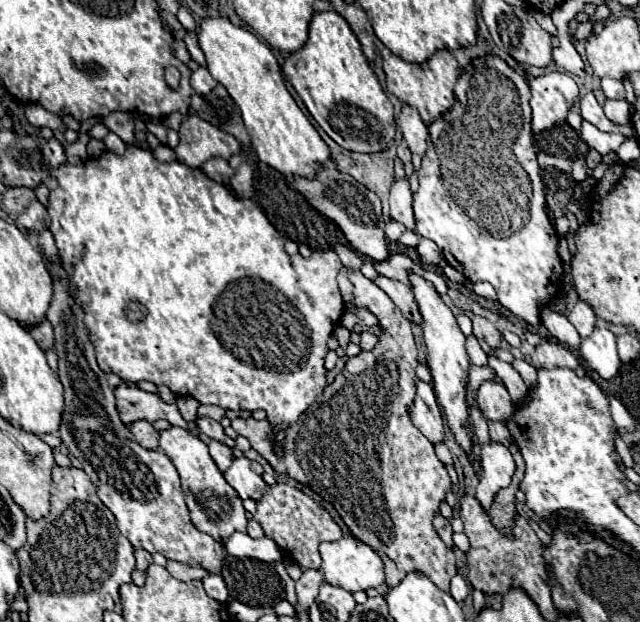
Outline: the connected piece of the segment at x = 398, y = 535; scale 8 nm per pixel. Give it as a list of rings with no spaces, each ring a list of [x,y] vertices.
[[[349,270],[349,280],[355,286],[353,304],[357,308],[367,308],[371,314],[379,316],[379,342],[373,350],[361,350],[355,358],[345,362],[343,372],[317,396],[317,400],[301,414],[299,422],[287,428],[287,438],[283,442],[283,456],[279,458],[271,444],[267,442],[267,420],[235,418],[231,420],[233,430],[245,436],[253,450],[257,450],[279,474],[287,474],[293,480],[309,486],[323,500],[331,502],[337,514],[347,524],[349,532],[371,546],[385,566],[385,584],[389,588],[397,586],[405,574],[421,572],[437,588],[449,592],[449,580],[457,574],[453,550],[449,550],[433,528],[433,518],[439,512],[439,504],[445,500],[447,490],[451,490],[451,478],[437,458],[433,444],[413,426],[407,404],[415,400],[417,386],[417,346],[411,332],[411,322],[401,314],[401,310],[391,302],[391,298],[375,286],[373,280],[365,278],[359,270]]]

